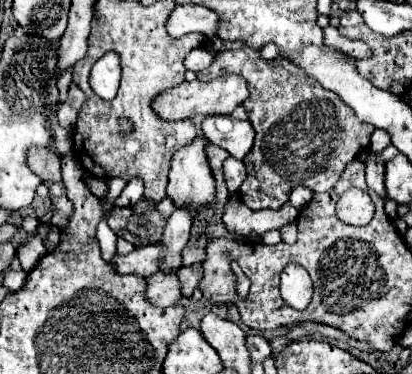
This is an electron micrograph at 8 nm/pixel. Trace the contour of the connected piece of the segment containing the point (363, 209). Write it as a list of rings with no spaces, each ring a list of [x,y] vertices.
[[[349,188],[347,192],[341,194],[339,202],[337,202],[337,216],[339,220],[347,222],[347,224],[368,224],[373,218],[373,202],[367,196],[367,192],[359,188]]]

